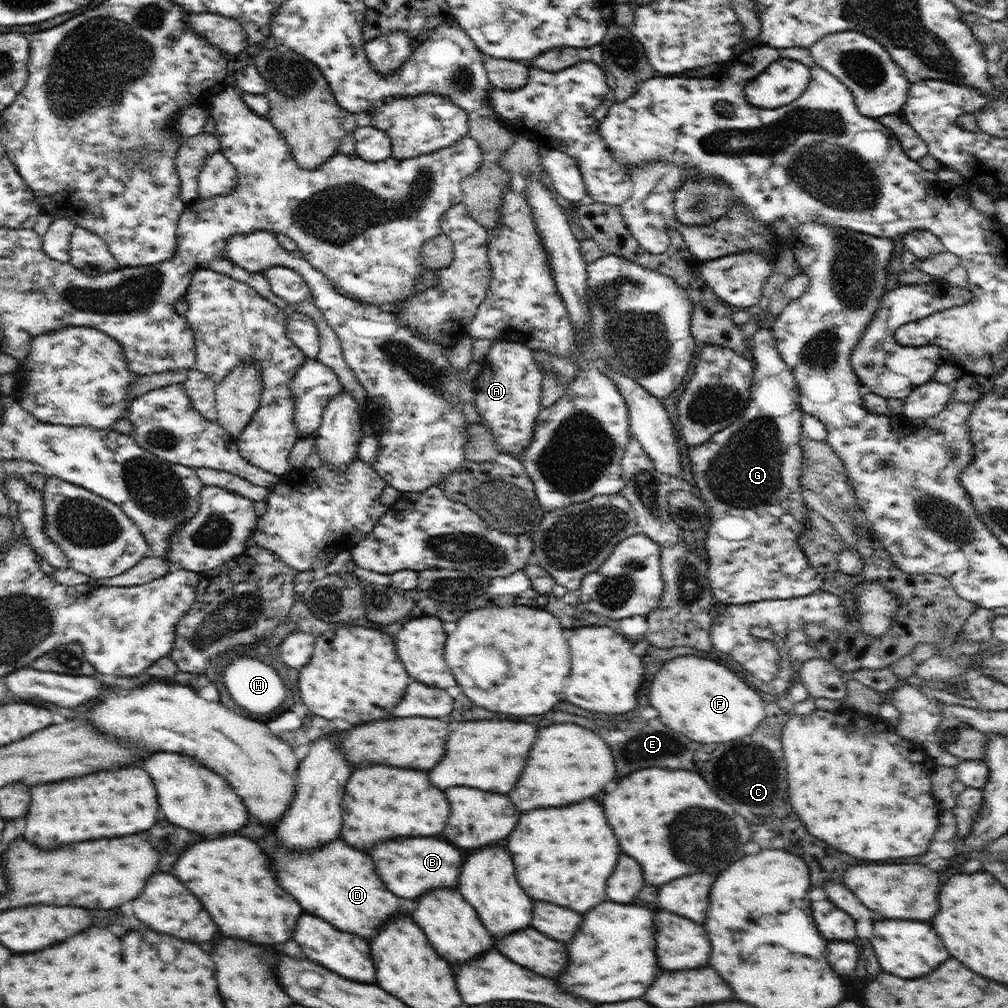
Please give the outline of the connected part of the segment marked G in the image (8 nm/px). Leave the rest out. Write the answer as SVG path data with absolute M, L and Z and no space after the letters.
M758 326L750 328L749 348L752 352L754 372L751 388L751 397L746 407L745 413L734 423L726 428L713 434L704 444L700 446L691 446L688 449L690 458L691 474L689 479L691 485L698 487L701 494L701 499L710 508L709 524L707 527L707 535L704 539L704 548L707 554L708 572L707 577L709 585L713 590L714 596L729 604L746 604L751 602L769 601L774 599L805 597L809 594L819 592L824 584L826 576L816 572L816 569L811 565L811 562L806 558L805 552L798 544L798 537L801 530L807 525L807 505L804 503L801 495L801 486L799 476L801 466L803 465L803 450L800 446L802 434L801 416L804 414L800 408L799 388L792 371L788 365L784 363L784 359L780 356L776 346L776 339L771 329L766 329Z

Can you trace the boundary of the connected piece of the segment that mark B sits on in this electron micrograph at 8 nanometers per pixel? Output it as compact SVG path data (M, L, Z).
M394 838L372 846L368 854L374 860L378 876L390 892L400 898L418 898L430 890L454 886L462 870L462 852L448 842L436 838Z

